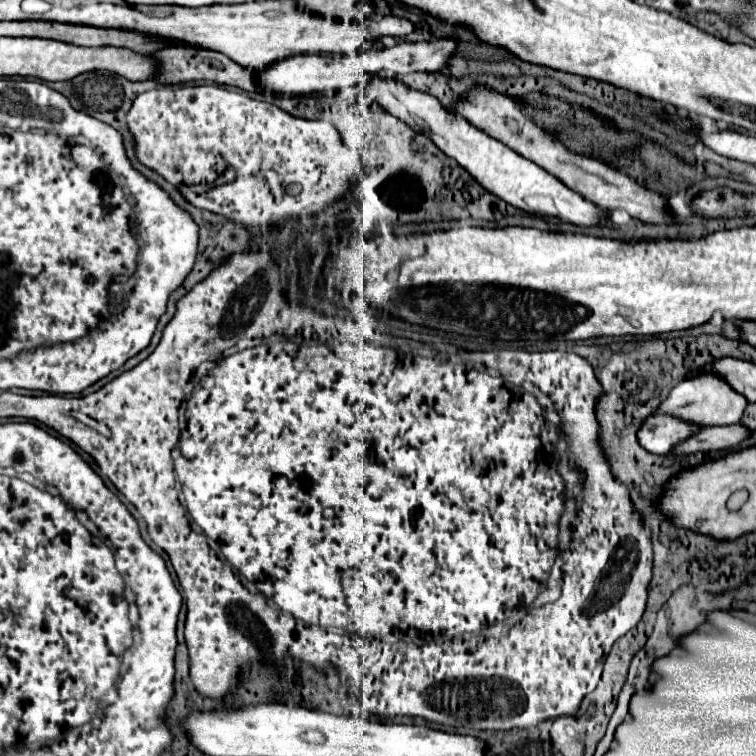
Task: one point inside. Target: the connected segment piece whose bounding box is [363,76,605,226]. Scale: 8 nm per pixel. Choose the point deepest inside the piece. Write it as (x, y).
(523, 184)

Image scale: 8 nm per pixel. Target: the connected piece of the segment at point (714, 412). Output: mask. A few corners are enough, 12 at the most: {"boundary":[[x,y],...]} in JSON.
{"boundary":[[717,376],[679,382],[655,414],[711,428],[737,424],[745,396]]}

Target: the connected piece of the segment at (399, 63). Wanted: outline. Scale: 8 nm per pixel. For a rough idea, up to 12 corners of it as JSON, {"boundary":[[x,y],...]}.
{"boundary":[[455,40],[401,42],[361,50],[361,66],[391,72],[437,72]]}

